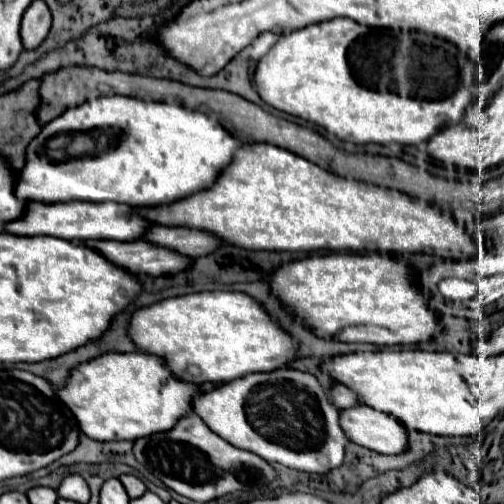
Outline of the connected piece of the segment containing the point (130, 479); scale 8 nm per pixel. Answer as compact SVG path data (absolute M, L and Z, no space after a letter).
M123 474L123 476L119 476L119 480L121 480L121 484L125 486L125 490L127 490L127 494L129 494L129 498L137 498L137 496L143 496L145 494L145 484L137 478L137 476L133 476L133 474Z

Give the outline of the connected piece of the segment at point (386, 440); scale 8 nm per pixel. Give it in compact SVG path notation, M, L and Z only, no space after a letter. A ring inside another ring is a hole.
M355 406L341 410L341 428L351 442L375 450L379 454L401 454L409 448L411 436L401 422L389 414L381 414L371 406Z

